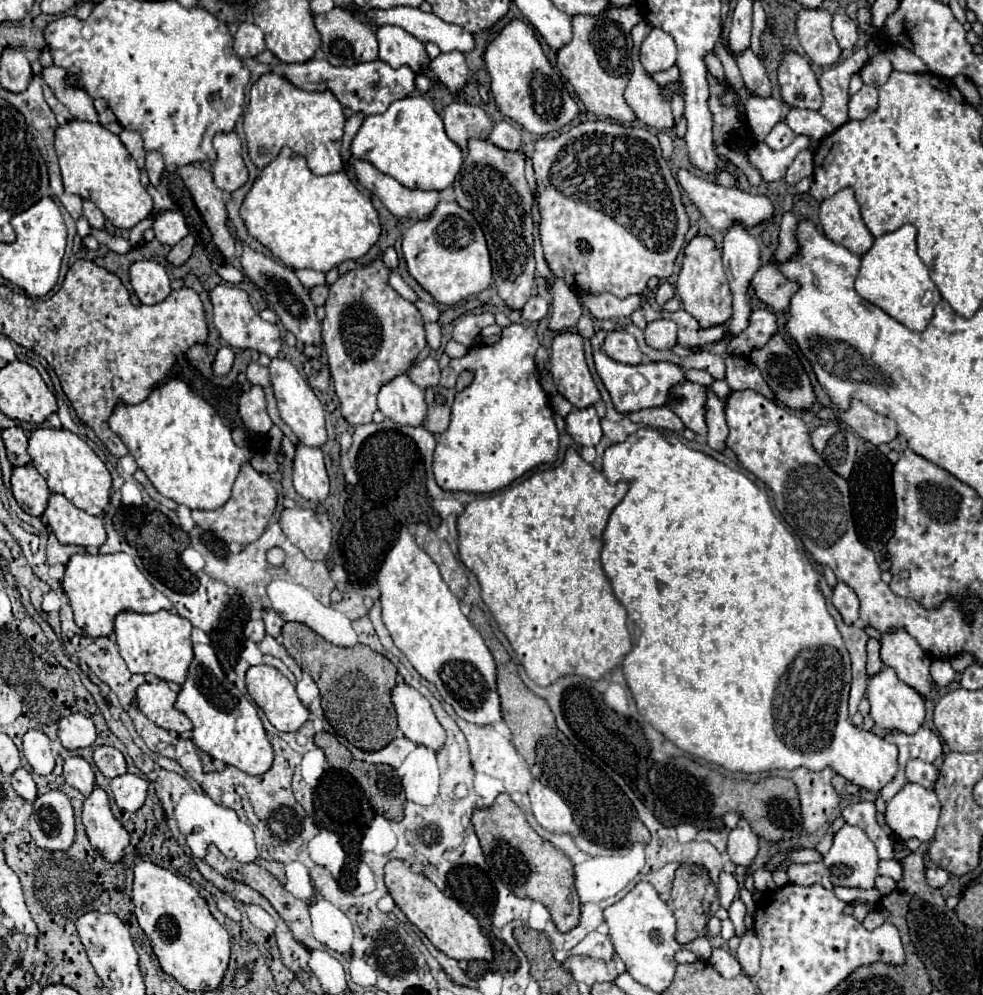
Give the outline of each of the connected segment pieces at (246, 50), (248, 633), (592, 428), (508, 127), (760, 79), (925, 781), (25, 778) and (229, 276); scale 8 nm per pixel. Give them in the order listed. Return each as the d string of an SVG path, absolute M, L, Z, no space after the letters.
M250 22L240 24L238 32L234 34L234 52L240 58L254 58L264 50L266 50L264 32L256 24Z
M250 619L244 626L244 636L252 642L260 642L266 636L265 626L262 619Z
M594 406L576 410L576 412L568 414L564 420L566 420L568 434L574 438L574 442L578 446L596 446L600 442L602 430L600 430L600 418L598 418Z
M498 122L488 140L502 150L518 150L522 144L520 130L510 122Z
M748 48L740 58L736 58L738 68L742 72L746 88L756 96L772 96L772 86L768 80L768 74L762 66L762 62L756 58L756 54Z
M910 760L906 764L906 780L916 782L924 788L934 788L938 778L938 770L932 764L926 764L922 760Z
M22 766L12 774L12 788L16 790L18 796L22 796L28 802L32 802L36 798L36 784L34 784L30 772Z
M234 266L216 268L216 274L218 274L224 282L230 282L230 284L240 284L242 278L244 278L244 274L242 274L238 268L234 268Z

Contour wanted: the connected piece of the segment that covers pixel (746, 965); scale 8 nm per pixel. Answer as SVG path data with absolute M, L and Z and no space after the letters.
M748 930L742 940L740 940L740 946L736 950L736 956L738 956L738 962L742 966L742 970L748 974L748 976L754 976L758 972L758 958L760 958L760 942L756 938L756 934L752 930Z

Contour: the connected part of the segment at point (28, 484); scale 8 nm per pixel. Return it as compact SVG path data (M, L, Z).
M32 464L14 468L12 494L20 504L20 508L30 516L42 516L44 510L48 508L48 498L50 498L48 484Z

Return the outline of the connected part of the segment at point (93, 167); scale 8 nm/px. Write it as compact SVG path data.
M72 120L66 126L60 126L56 130L56 154L60 160L60 170L62 170L62 180L64 180L64 190L70 194L80 194L82 198L92 200L100 212L120 230L130 230L144 218L152 214L154 202L152 196L146 192L146 188L140 182L140 170L136 166L136 160L128 154L126 146L120 142L120 138L100 124L92 122L78 122Z

